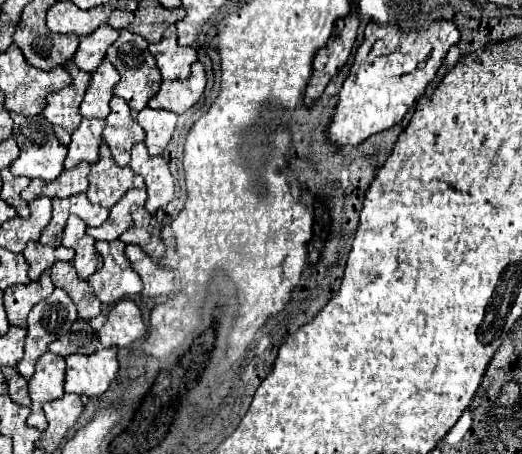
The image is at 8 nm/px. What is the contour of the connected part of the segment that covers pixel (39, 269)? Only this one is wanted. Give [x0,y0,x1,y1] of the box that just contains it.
[23,241,73,281]

